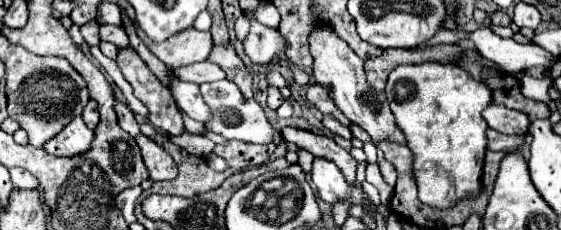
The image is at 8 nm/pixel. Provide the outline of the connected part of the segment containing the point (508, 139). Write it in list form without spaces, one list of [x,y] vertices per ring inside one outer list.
[[[492,128],[486,130],[486,138],[488,138],[488,150],[504,150],[504,148],[520,148],[524,138],[520,136],[506,136],[500,132],[494,132]]]

